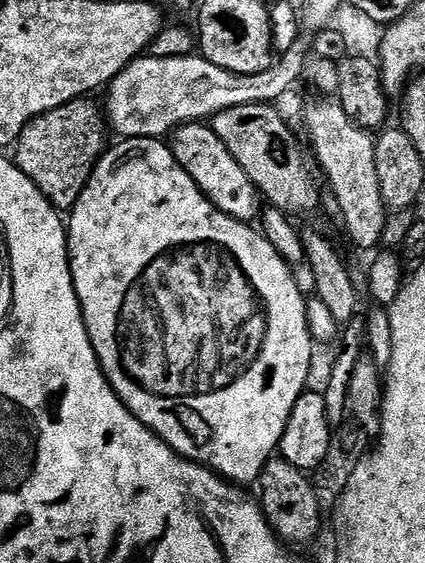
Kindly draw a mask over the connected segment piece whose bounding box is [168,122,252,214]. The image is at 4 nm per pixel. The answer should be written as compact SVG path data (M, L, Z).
M201 123L183 124L173 129L168 142L173 158L184 168L187 175L195 181L201 191L213 203L219 213L227 213L228 206L244 206L250 204L252 198L245 195L239 186L238 162L228 153L225 144L217 138L217 134L209 125Z

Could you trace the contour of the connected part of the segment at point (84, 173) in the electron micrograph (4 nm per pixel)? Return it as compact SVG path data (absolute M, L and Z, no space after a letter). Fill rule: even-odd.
M88 98L71 100L68 104L58 106L46 114L35 116L16 138L14 161L17 167L26 174L27 178L37 184L38 190L57 210L71 210L73 208L76 200L80 197L81 189L84 188L84 183L87 182L92 169L96 167L96 161L100 159L106 148L106 143L104 144L105 117L104 120L100 117L99 110L90 101L91 99Z

